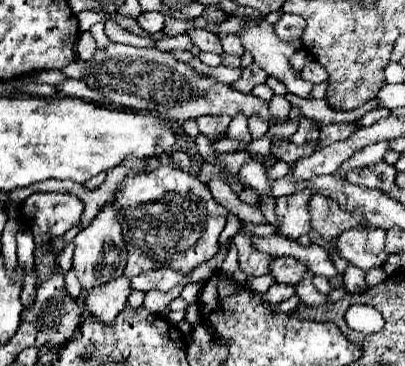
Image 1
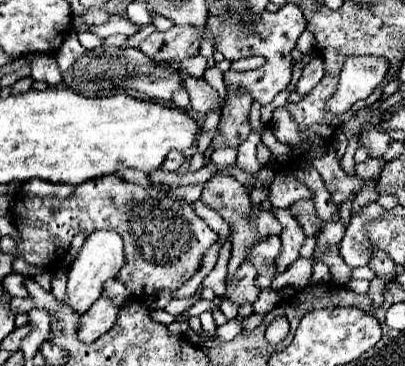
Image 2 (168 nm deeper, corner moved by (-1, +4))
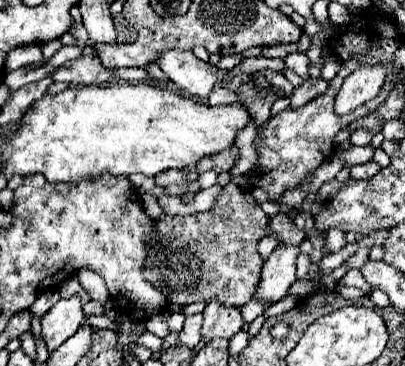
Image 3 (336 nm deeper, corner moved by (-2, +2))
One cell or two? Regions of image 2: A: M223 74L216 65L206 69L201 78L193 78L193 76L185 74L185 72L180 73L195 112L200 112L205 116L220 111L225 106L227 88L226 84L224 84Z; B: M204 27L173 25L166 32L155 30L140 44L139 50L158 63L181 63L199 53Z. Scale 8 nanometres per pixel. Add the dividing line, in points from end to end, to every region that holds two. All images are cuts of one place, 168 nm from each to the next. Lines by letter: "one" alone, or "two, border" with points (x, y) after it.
A: two, border (202, 76), (216, 91), (222, 106)
B: one

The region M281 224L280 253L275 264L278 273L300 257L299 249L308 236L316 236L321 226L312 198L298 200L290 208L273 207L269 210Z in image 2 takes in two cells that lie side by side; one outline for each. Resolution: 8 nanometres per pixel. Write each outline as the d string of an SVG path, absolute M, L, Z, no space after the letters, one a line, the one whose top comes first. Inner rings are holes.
M312 198L298 200L290 207L291 213L295 215L300 227L303 227L304 234L308 236L316 236L321 226L317 209Z
M273 207L269 213L273 214L273 217L278 220L282 227L280 253L275 264L278 273L283 273L292 262L300 257L299 249L306 241L306 235L290 208Z

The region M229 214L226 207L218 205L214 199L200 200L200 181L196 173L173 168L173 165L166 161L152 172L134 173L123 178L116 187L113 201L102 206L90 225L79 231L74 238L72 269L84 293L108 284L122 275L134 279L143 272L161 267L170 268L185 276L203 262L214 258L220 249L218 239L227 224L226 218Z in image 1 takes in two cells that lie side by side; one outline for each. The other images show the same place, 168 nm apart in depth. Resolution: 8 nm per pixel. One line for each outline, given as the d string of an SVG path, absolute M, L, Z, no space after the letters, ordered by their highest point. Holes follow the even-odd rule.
M170 162L162 163L152 172L134 173L123 178L115 190L115 206L127 250L127 264L123 275L134 279L135 276L166 267L175 270L183 276L190 274L194 268L203 262L214 258L220 244L218 239L230 212L225 206L218 205L214 199L200 200L200 181L196 173L188 173L179 168L173 168Z
M115 201L102 206L98 215L90 225L79 231L73 240L75 247L73 253L72 269L82 285L85 293L96 287L108 284L123 275L127 264L126 243L124 243L122 230L118 222Z

